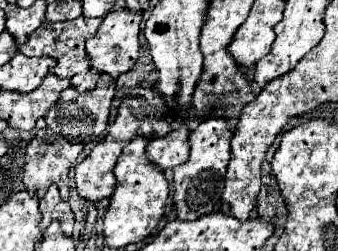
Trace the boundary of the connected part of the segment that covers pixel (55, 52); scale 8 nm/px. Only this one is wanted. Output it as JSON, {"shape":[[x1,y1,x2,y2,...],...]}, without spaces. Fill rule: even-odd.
{"shape":[[79,16,75,20,67,20,67,22,57,22,57,24,43,22,27,38,27,42,19,46,19,50,25,56,51,56,51,58,55,58,57,64,51,68,51,74,55,74,59,78,69,78,71,86,77,92,85,94,85,92,89,92,89,90,95,88,95,84,97,84,97,80,101,76,95,68,91,68,87,52,85,52,85,40,91,38,91,36,95,36,99,24,101,24,101,18,85,18,85,16]]}

